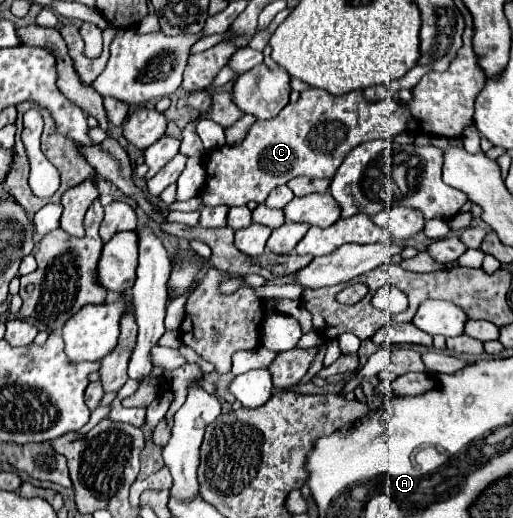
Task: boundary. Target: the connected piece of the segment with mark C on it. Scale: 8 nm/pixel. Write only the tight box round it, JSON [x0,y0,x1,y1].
[203,27,485,205]

